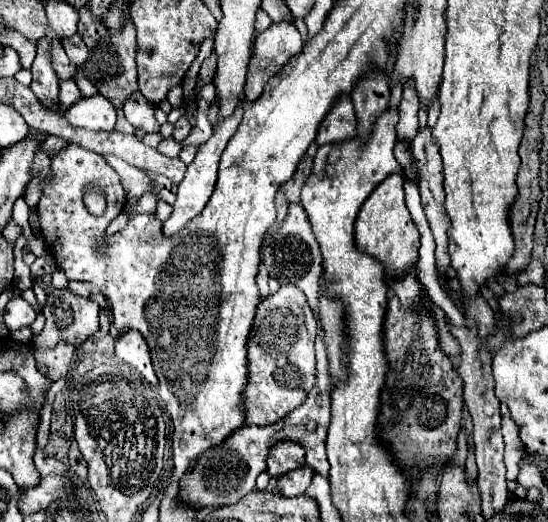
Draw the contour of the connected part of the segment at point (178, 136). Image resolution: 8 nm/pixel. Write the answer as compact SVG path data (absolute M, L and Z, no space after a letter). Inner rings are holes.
M182 116L175 124L174 124L174 132L173 132L173 138L180 142L183 139L185 139L191 132L192 126L185 118L185 116Z

